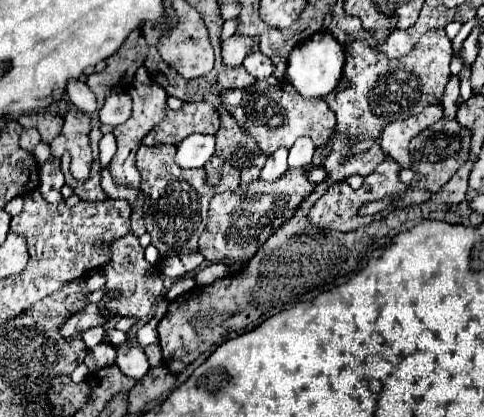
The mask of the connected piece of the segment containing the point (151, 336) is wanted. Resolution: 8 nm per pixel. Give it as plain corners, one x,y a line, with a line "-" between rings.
152,318
148,324
144,324
140,330
138,330
138,346
142,346
142,348
146,348
146,346
150,346
150,344
156,344
158,342
158,318

